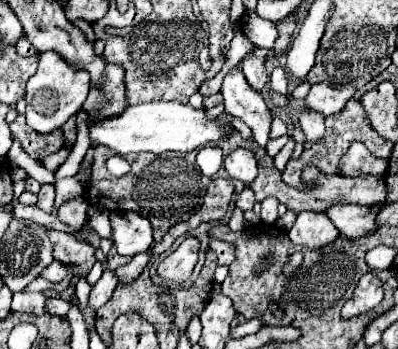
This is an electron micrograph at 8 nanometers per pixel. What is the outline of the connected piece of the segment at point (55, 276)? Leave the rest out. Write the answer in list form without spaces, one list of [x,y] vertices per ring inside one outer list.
[[[53,260],[53,264],[51,266],[47,266],[45,270],[43,270],[43,278],[45,280],[49,280],[49,282],[53,282],[53,284],[59,284],[67,274],[73,274],[69,268],[65,268],[65,266],[61,266],[61,262],[57,262],[57,260]]]

